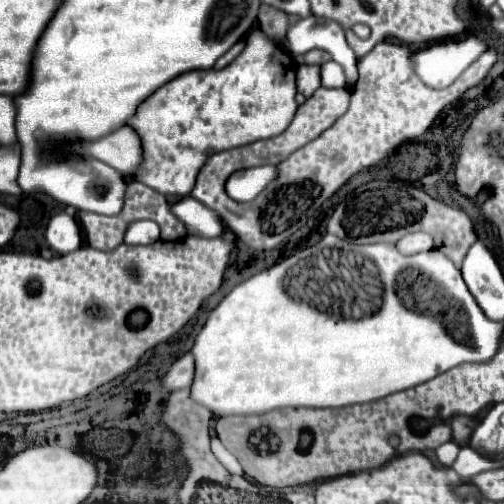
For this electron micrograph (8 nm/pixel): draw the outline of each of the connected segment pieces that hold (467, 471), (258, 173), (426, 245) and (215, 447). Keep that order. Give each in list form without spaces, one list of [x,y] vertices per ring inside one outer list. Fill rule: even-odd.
[[[461,446],[461,452],[453,464],[453,470],[463,478],[471,478],[473,474],[479,474],[489,468],[503,468],[503,464],[495,464],[495,460],[487,460],[487,456],[475,452],[471,446]]]
[[[277,166],[239,170],[227,180],[227,194],[235,202],[251,202],[255,196],[259,196],[259,192],[263,192],[263,188],[267,188],[267,184],[271,184],[271,180],[275,180],[275,176],[279,176]]]
[[[413,232],[413,234],[403,236],[403,238],[397,242],[397,248],[399,248],[403,254],[427,252],[427,250],[435,248],[435,240],[433,240],[431,234],[425,234],[425,232]]]
[[[217,436],[211,438],[211,450],[213,450],[213,454],[221,460],[221,464],[223,464],[231,474],[243,474],[241,464],[237,462],[237,458],[235,458],[235,456],[221,444],[221,440],[219,440]]]

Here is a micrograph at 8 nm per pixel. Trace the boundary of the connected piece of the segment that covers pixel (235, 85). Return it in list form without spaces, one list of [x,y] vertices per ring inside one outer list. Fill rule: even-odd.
[[[253,30],[247,38],[245,50],[223,70],[187,72],[161,86],[153,96],[139,104],[135,116],[127,124],[137,132],[143,148],[143,162],[133,172],[133,180],[163,192],[165,196],[187,196],[197,180],[197,174],[211,154],[239,148],[255,140],[267,140],[281,134],[295,116],[295,86],[297,62],[289,50],[271,42],[261,30]]]

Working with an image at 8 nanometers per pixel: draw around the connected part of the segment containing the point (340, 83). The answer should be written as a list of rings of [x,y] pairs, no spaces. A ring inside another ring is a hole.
[[[328,61],[321,65],[321,84],[325,88],[345,88],[347,78],[343,68],[334,61]]]

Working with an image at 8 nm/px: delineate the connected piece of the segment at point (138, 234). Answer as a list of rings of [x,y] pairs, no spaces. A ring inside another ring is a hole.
[[[151,220],[132,222],[125,233],[126,244],[153,244],[153,240],[161,238],[161,230]]]

